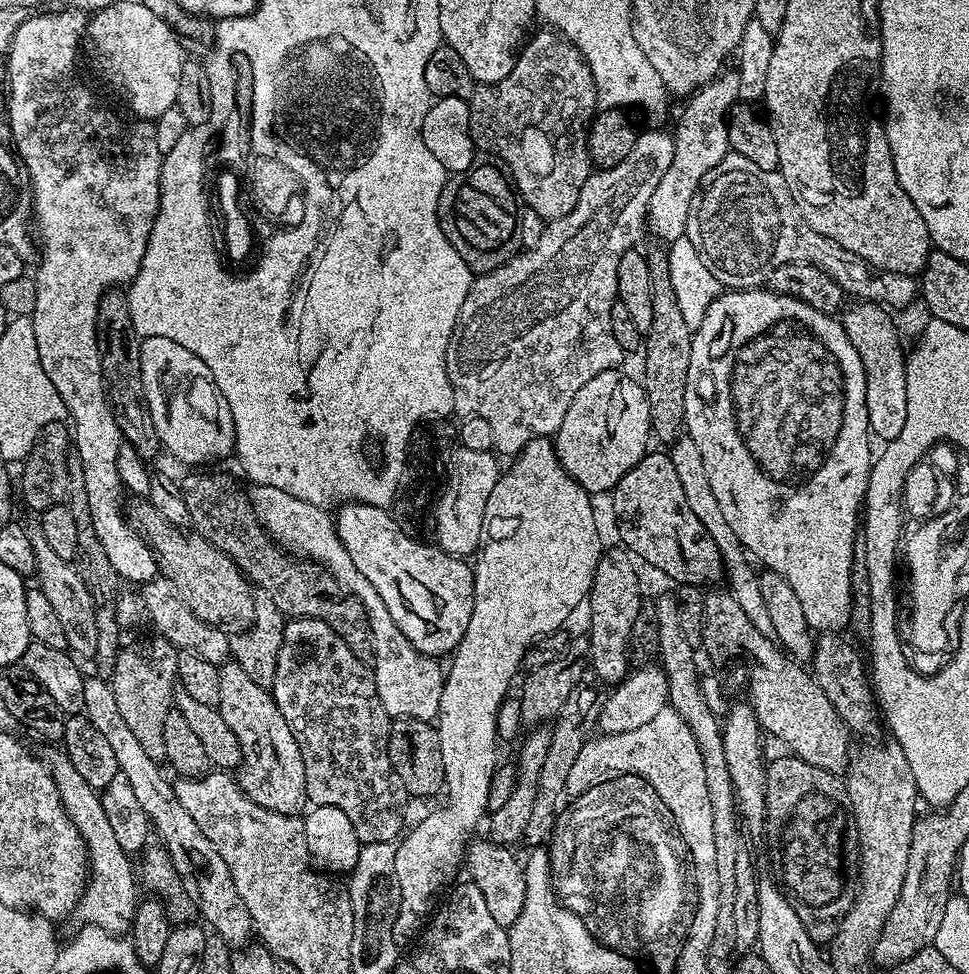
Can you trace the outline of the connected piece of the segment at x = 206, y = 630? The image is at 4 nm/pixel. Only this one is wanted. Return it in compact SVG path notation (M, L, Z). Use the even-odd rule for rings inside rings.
M157 575L155 580L147 580L139 589L139 603L143 605L143 615L147 623L153 624L155 635L166 638L177 650L183 650L190 654L198 654L198 658L206 658L206 662L214 665L221 665L229 659L230 656L230 636L223 627L215 624L202 622L190 606L178 594L178 586L170 582L162 575Z

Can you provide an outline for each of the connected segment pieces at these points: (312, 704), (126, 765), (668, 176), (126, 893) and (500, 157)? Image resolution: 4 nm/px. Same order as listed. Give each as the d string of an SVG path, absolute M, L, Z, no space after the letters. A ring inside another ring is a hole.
M314 618L293 619L284 626L270 691L278 710L282 710L282 718L286 718L286 726L290 726L298 742L298 750L302 750L302 762L306 762L306 794L309 801L313 805L325 804L342 810L354 824L361 845L387 845L388 840L395 841L405 827L404 803L409 803L410 797L402 786L402 778L398 778L390 762L390 717L378 698L373 669L358 662L350 646L346 646L346 642L342 642L342 638L338 638L338 634L334 634L326 622Z
M89 675L84 682L82 698L83 715L87 716L90 722L94 722L96 729L108 739L109 745L114 749L120 775L129 780L138 803L142 805L142 810L146 810L151 831L160 835L159 843L168 852L174 870L181 880L190 885L194 893L195 907L199 915L200 912L204 915L203 923L230 946L247 945L251 941L248 939L253 939L254 936L250 910L246 910L246 902L242 902L242 894L238 894L238 886L234 886L234 878L226 862L222 862L222 854L214 850L214 842L210 842L210 838L206 838L206 834L198 830L198 822L194 822L182 802L178 802L173 781L164 777L165 769L152 760L146 750L142 750L142 742L138 742L138 738L130 731L130 726L126 726L122 713L118 711L118 702L114 698L111 683L99 675Z
M734 70L721 71L715 80L687 97L685 104L688 105L674 127L674 162L670 162L670 170L662 174L662 182L658 182L658 190L654 190L654 198L650 198L648 207L647 227L663 242L677 240L687 233L692 202L699 193L702 178L706 178L706 174L710 174L730 151L726 117L739 100L738 74Z
M59 758L50 764L50 773L56 783L58 794L62 798L62 806L71 818L78 834L84 839L88 847L88 863L90 865L90 879L85 883L84 893L80 895L78 916L84 919L85 925L93 924L102 930L113 934L124 934L132 927L132 919L136 913L138 895L136 896L137 881L134 877L134 866L128 862L129 853L118 846L114 839L114 829L106 819L106 810L102 810L102 802L97 789L91 788L74 770L67 758Z
M544 30L533 35L521 47L514 70L493 84L477 83L476 89L468 97L470 110L470 134L481 153L489 152L508 169L515 191L520 192L523 203L545 222L551 222L570 214L578 202L578 194L594 165L588 153L588 126L598 111L596 87L590 74L588 63L579 50L559 32Z

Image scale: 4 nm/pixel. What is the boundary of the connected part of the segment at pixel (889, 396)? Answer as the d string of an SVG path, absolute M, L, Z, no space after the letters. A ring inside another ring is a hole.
M872 301L854 304L842 316L841 324L846 330L850 344L857 350L862 359L866 374L866 408L868 429L871 435L887 444L902 434L907 419L906 374L907 359L903 352L900 338L896 332L891 316L881 305Z

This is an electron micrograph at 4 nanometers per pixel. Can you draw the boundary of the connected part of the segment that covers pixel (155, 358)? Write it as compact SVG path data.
M146 336L140 340L140 361L142 362L142 386L146 386L146 402L150 406L150 418L154 418L154 430L160 439L161 449L169 452L176 460L188 466L204 466L207 460L231 457L236 446L236 431L230 414L230 406L216 391L216 383L202 358L186 346L178 346L170 338Z

